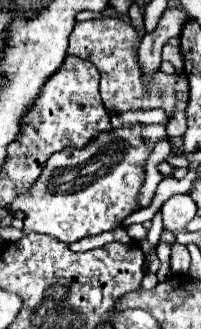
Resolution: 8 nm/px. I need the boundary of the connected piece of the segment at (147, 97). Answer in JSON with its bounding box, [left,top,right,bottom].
[69,16,177,118]

